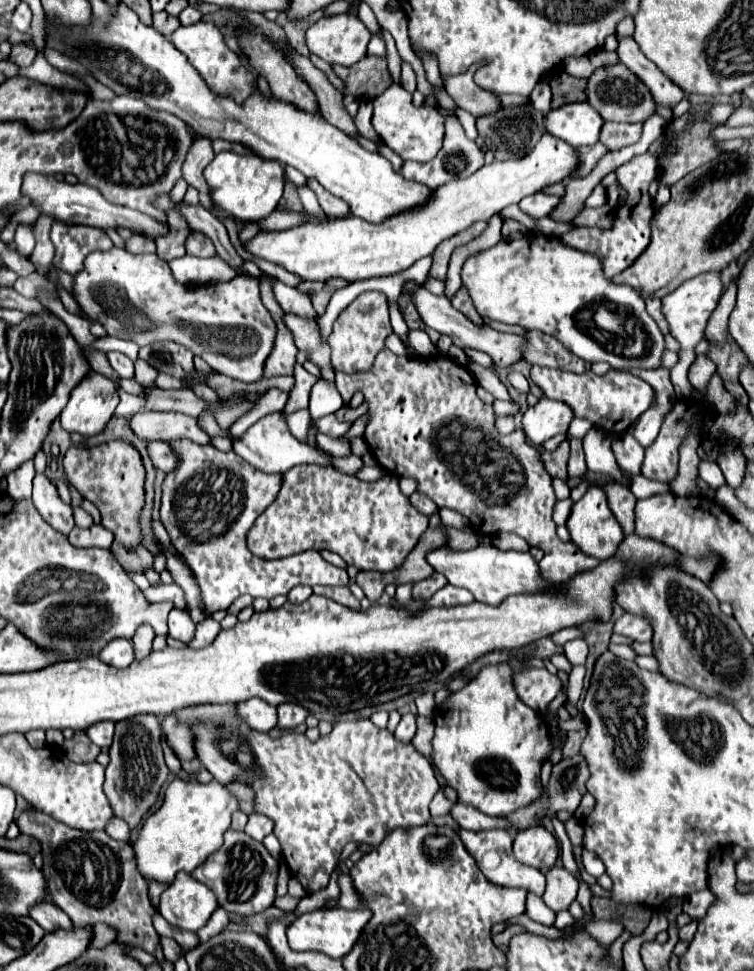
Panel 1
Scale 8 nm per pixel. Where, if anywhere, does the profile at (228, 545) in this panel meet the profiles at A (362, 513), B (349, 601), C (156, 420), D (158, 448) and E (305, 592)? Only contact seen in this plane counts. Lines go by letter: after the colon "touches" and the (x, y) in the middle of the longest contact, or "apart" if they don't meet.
A: touches (254, 523)
B: touches (329, 586)
C: touches (190, 440)
D: touches (177, 457)
E: touches (299, 584)

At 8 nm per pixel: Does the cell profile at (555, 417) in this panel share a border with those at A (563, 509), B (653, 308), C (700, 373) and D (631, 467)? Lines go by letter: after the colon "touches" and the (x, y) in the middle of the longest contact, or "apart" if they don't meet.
A: apart
B: apart
C: apart
D: apart

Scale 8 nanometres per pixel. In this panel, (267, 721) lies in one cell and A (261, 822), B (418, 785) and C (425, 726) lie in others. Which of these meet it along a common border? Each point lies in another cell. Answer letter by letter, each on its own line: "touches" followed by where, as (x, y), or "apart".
A: apart
B: touches (247, 722)
C: apart

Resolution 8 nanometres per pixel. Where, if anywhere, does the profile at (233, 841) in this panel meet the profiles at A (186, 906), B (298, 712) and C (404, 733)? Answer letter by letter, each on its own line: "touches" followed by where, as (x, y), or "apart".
A: touches (207, 887)
B: apart
C: apart

